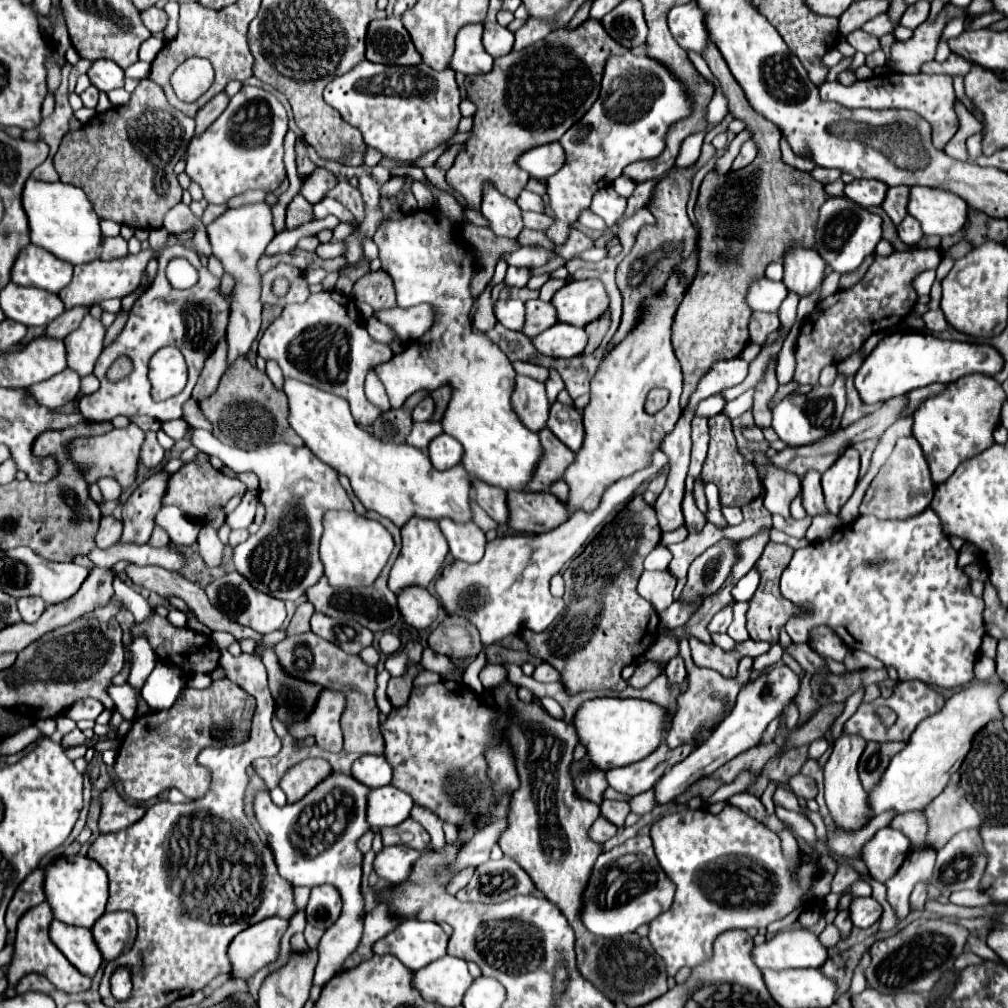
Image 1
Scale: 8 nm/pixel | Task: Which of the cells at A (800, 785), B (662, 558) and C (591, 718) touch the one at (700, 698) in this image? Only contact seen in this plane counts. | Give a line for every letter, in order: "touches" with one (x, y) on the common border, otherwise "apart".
A: apart
B: apart
C: touches (670, 728)

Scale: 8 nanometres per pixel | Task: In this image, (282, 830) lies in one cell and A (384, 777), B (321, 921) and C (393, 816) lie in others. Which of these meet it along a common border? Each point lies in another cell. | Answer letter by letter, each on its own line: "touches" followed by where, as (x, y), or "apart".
A: touches (360, 782)
B: touches (339, 896)
C: touches (367, 809)

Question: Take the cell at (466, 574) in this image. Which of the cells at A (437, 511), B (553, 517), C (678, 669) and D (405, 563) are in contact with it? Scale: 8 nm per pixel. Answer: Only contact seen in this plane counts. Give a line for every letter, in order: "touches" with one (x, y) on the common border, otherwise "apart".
A: apart
B: touches (544, 532)
C: apart
D: touches (439, 575)

